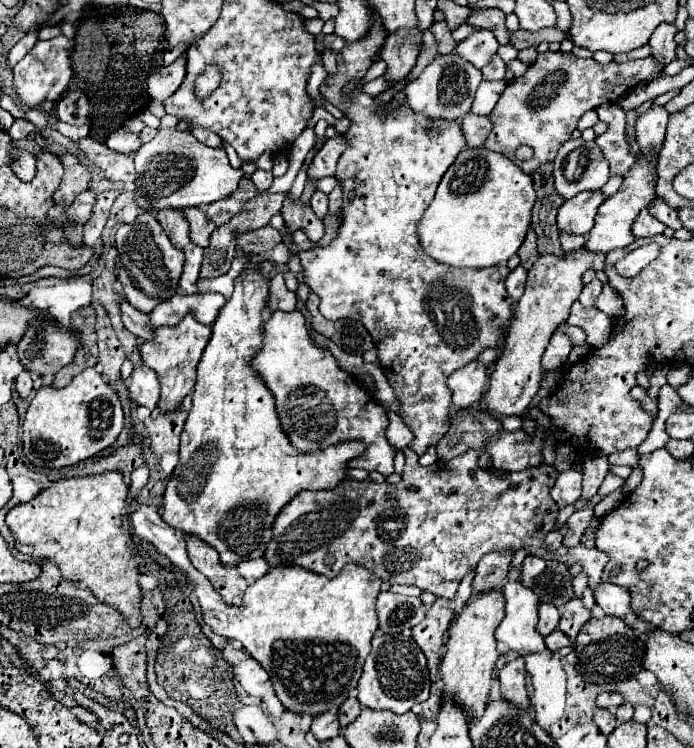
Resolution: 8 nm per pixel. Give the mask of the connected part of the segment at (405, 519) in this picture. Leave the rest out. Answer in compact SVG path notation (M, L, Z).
M402 449L406 455L406 467L402 471L402 481L398 485L390 483L374 483L344 479L334 489L324 491L306 491L296 495L292 503L276 515L276 523L272 523L272 539L266 545L264 559L270 567L304 567L312 573L336 577L346 563L356 563L368 571L372 571L378 579L398 583L398 585L416 585L422 591L430 591L436 597L454 599L456 589L466 573L470 573L478 561L492 551L506 549L526 549L530 555L556 559L566 563L566 567L580 565L582 573L588 577L588 585L592 591L600 585L600 575L608 557L602 551L578 545L576 549L561 546L556 553L542 551L544 537L554 529L556 521L556 501L550 497L558 471L554 465L542 463L540 467L528 467L518 473L510 473L504 479L496 479L491 470L478 467L479 455L474 450L454 457L448 461L436 461L428 467L418 463L414 451Z

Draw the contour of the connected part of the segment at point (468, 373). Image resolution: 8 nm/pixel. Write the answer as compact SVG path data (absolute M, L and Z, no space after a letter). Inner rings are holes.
M472 361L448 377L448 387L452 389L452 405L456 411L468 409L480 401L488 379L486 371L488 369L480 361Z

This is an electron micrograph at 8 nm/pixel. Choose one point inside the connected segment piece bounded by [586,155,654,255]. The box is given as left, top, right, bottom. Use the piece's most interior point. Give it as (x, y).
(612, 231)

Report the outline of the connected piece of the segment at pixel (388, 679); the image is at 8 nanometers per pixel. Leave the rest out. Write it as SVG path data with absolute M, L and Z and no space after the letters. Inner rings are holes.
M376 635L372 651L366 659L364 673L358 681L358 701L368 709L390 709L406 713L412 705L426 701L430 695L430 677L426 657L412 637L402 635Z

